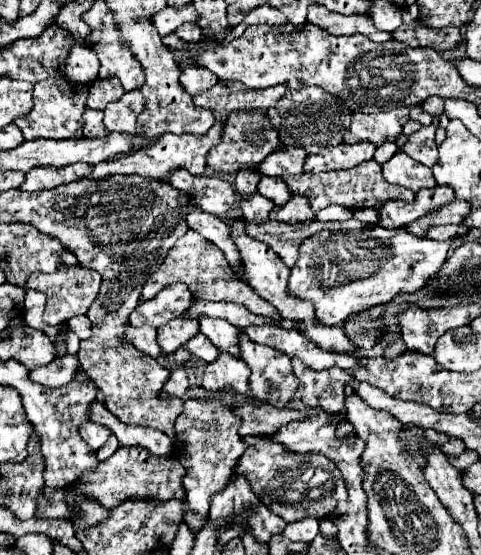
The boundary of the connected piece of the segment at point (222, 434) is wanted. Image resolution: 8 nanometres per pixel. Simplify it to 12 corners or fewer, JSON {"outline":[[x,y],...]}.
{"outline":[[187,400],[173,458],[187,470],[185,524],[197,534],[245,450],[239,420]]}

